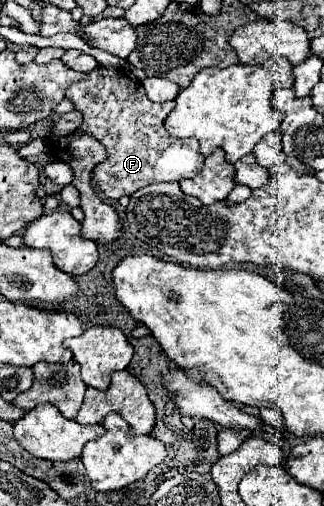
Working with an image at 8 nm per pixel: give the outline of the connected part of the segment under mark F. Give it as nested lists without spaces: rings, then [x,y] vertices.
[[[97,67],[79,83],[73,83],[65,97],[73,103],[75,111],[83,115],[83,123],[77,135],[91,135],[107,151],[107,159],[93,169],[93,181],[107,199],[121,199],[137,189],[163,183],[191,179],[203,169],[203,155],[199,155],[199,145],[191,139],[191,145],[183,139],[167,135],[163,121],[173,109],[173,101],[153,103],[147,99],[143,85],[125,75],[117,67]]]

